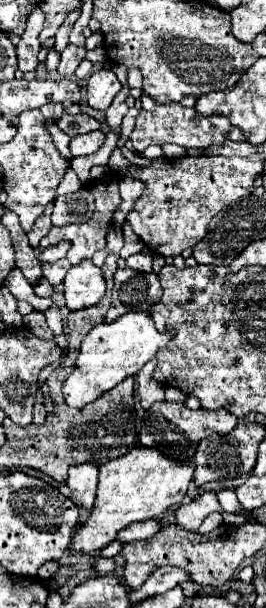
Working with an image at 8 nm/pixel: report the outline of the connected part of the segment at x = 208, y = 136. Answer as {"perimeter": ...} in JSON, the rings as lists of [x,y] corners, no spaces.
{"perimeter":[[[178,102],[172,104],[164,104],[164,106],[156,106],[152,112],[144,112],[140,110],[138,118],[136,118],[136,128],[130,136],[136,152],[146,150],[150,144],[178,144],[182,148],[208,148],[210,144],[218,144],[222,140],[226,140],[226,130],[230,130],[230,122],[224,116],[208,116],[202,120],[194,118],[194,108],[184,108]]]}

